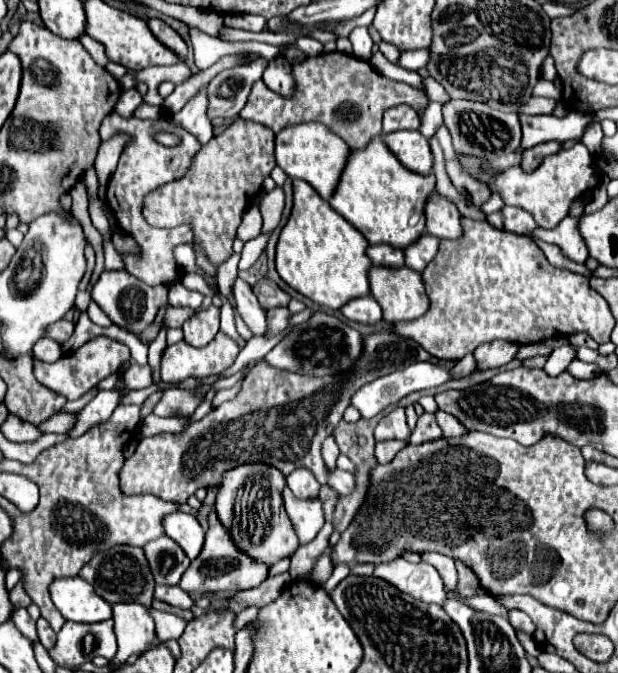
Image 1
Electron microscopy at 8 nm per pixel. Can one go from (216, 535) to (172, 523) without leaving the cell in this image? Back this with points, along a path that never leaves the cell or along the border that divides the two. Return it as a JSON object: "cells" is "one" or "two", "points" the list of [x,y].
{"cells":"two","points":[[191,560],[196,559],[197,555],[199,555],[199,553],[201,552],[202,544],[205,542],[205,533]]}

